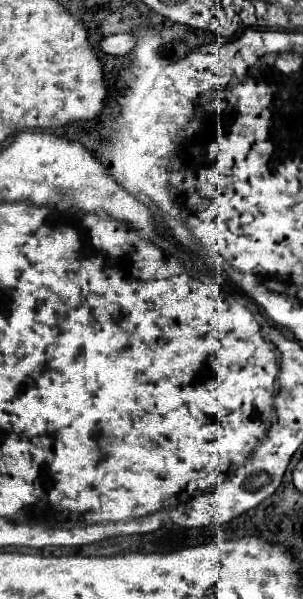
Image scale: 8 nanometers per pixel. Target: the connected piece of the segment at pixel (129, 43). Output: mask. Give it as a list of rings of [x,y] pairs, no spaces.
[[[110,35],[104,37],[100,43],[100,49],[108,55],[126,55],[134,47],[132,35]]]

